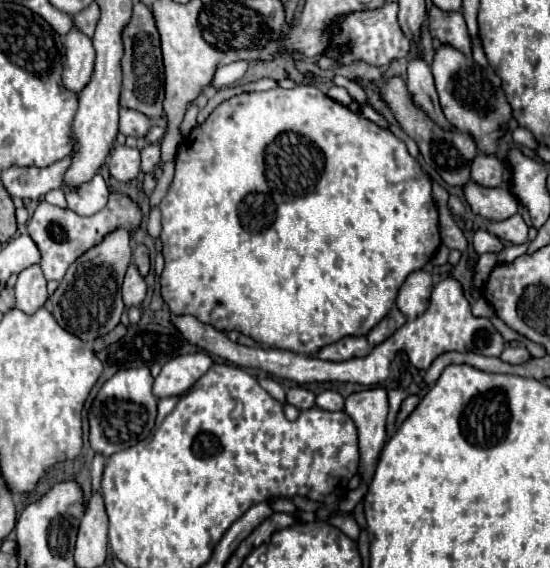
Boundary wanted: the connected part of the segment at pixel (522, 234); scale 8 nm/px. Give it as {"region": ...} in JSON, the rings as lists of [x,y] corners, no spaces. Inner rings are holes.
{"region":[[[515,213],[513,217],[509,217],[505,221],[491,221],[487,229],[493,235],[497,235],[499,239],[505,239],[505,241],[511,241],[517,245],[527,241],[527,225],[519,213]]]}

